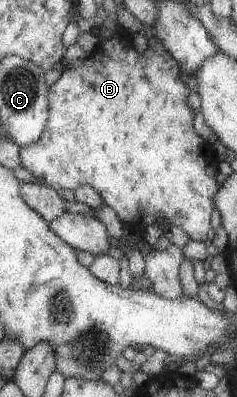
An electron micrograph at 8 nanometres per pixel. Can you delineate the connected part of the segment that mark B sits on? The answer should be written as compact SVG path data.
M118 30L114 35L99 39L96 51L86 57L82 65L74 68L63 67L60 77L49 88L48 91L48 119L44 125L42 137L36 143L19 147L20 159L22 165L32 173L36 184L51 186L57 189L76 189L78 185L90 185L94 187L104 200L104 203L117 212L122 224L128 224L131 231L136 234L142 234L148 225L157 224L162 229L167 230L172 226L180 227L189 235L190 239L199 242L206 241L206 233L210 229L210 215L214 211L214 195L216 195L216 166L218 164L215 156L215 148L213 143L205 141L198 135L192 127L192 119L194 119L194 111L186 105L186 95L190 93L190 89L180 81L180 67L178 62L162 47L159 51L146 49L146 53L138 53L134 51L134 47L130 47L124 37L120 37L125 31Z

